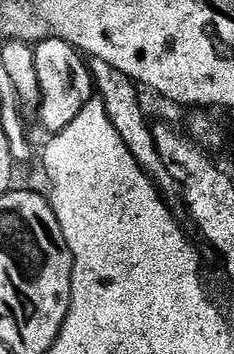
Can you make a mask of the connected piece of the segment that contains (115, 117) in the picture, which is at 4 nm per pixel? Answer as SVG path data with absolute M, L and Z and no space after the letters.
M92 57L89 58L88 64L97 96L104 103L104 111L108 115L112 127L116 127L116 135L120 135L120 139L124 139L124 147L128 147L128 151L132 151L134 158L150 174L150 178L154 180L154 184L157 185L167 202L174 203L174 200L177 202L180 190L176 179L172 179L168 167L164 167L164 159L160 159L154 130L151 122L146 122L146 113L142 110L142 97L138 94L139 86L131 77L124 75L124 71L116 71L116 67L112 67L112 63L104 63L104 59Z

